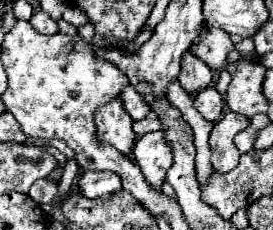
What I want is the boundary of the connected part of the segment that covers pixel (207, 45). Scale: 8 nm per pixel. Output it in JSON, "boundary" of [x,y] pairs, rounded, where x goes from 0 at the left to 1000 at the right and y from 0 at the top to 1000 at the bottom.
{"boundary":[[[766,126],[766,152],[707,204],[707,239],[736,248],[773,300],[817,300],[832,239],[861,213],[861,187],[846,178],[846,152],[810,126]]]}

